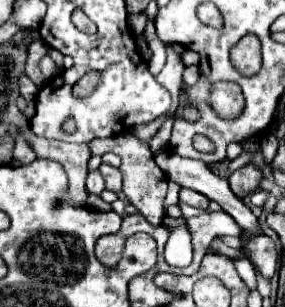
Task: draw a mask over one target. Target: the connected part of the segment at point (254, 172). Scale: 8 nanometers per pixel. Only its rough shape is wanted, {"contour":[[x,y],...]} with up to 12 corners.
{"contour":[[247,163],[229,175],[237,197],[259,189],[263,171]]}

